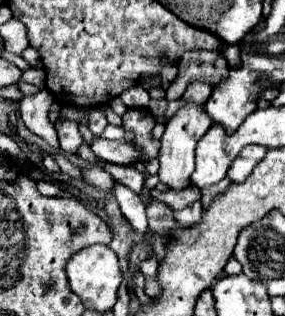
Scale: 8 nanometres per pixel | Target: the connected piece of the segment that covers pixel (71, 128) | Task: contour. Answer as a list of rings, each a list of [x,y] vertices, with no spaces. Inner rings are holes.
[[[73,121],[59,123],[57,135],[59,135],[59,143],[67,155],[75,155],[79,151],[79,147],[85,143],[79,129],[77,129],[77,123],[73,123]]]

